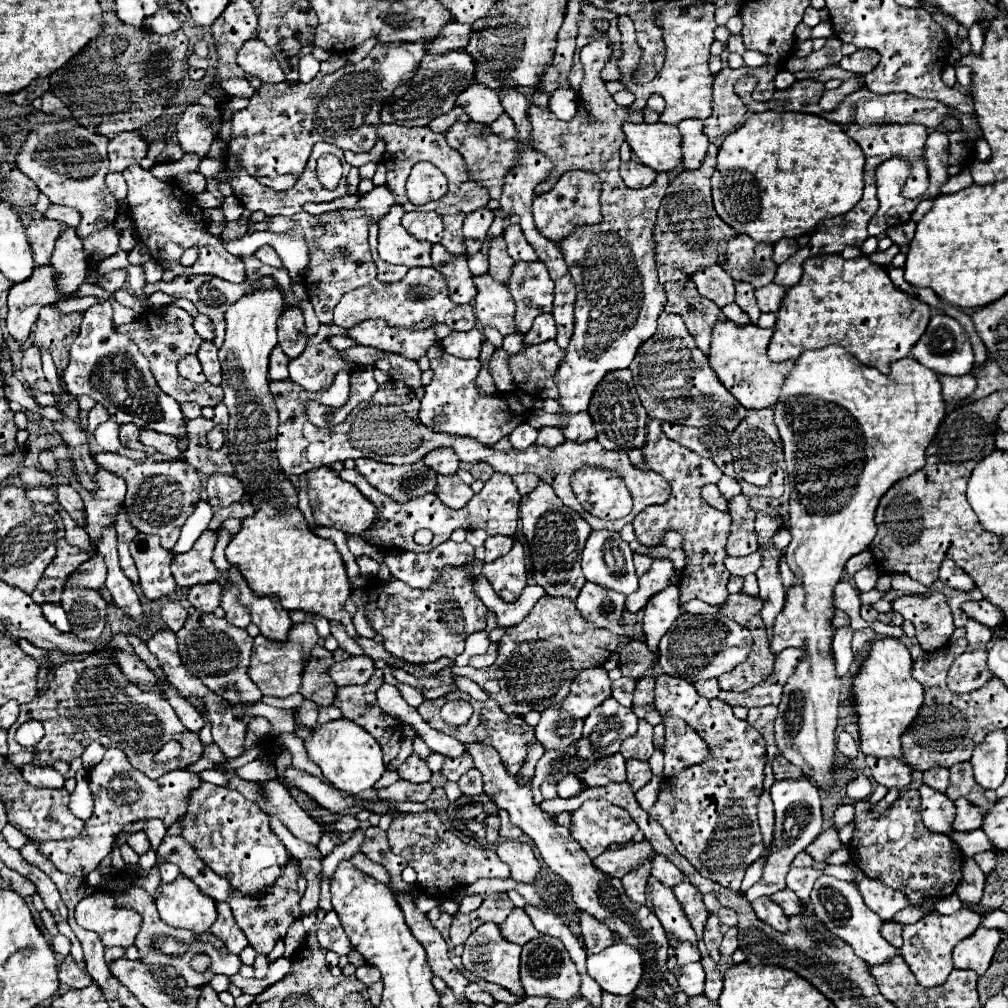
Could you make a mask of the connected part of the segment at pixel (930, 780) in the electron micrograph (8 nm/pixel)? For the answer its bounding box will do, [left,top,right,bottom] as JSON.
[924,768,948,792]

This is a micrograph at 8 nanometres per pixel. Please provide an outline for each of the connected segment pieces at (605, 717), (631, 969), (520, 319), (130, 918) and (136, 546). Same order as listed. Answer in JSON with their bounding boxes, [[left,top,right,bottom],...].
[[578,696,638,760],[586,942,644,994],[508,260,554,334],[76,890,142,948],[130,532,176,600]]

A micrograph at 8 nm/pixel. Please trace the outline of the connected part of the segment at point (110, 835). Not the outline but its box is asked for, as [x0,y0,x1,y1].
[42,748,198,876]

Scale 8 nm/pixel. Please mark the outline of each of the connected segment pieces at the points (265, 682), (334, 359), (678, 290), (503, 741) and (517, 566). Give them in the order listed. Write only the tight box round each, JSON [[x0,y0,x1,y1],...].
[[248,622,318,698],[290,340,360,394],[664,280,720,354],[418,698,540,774],[482,538,528,602]]

